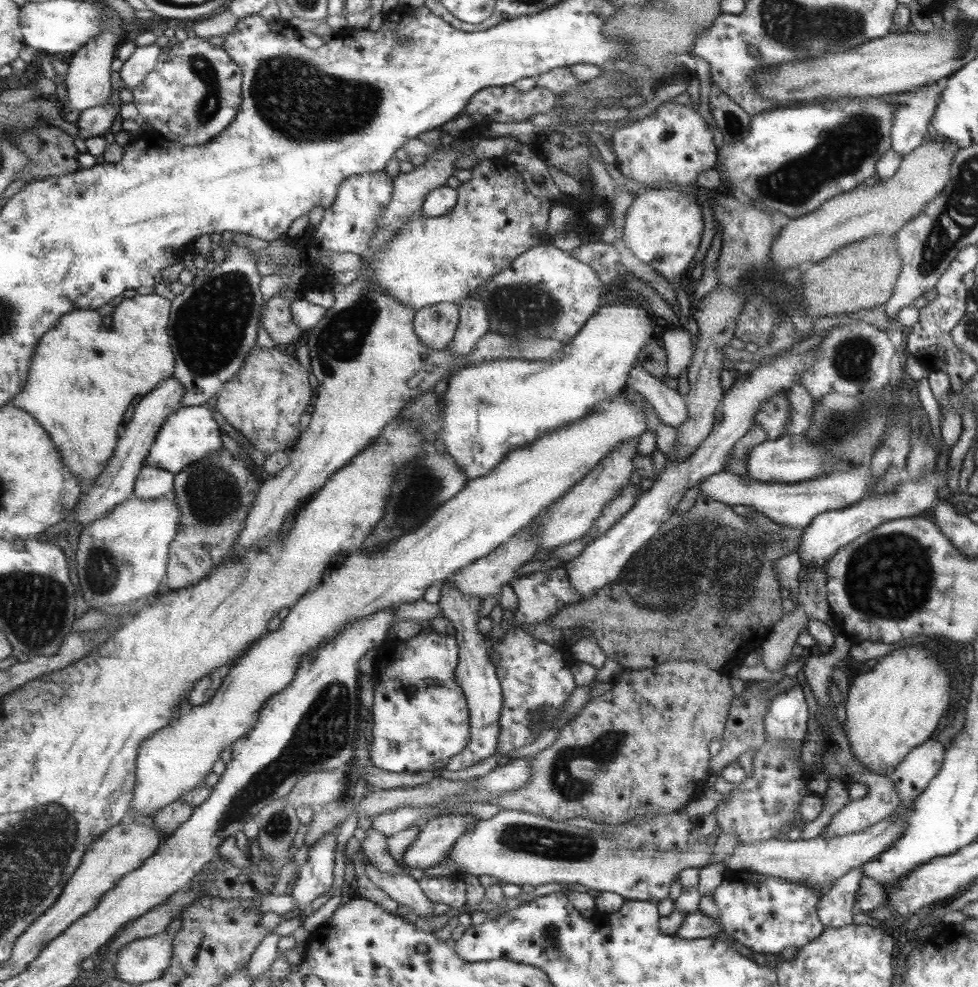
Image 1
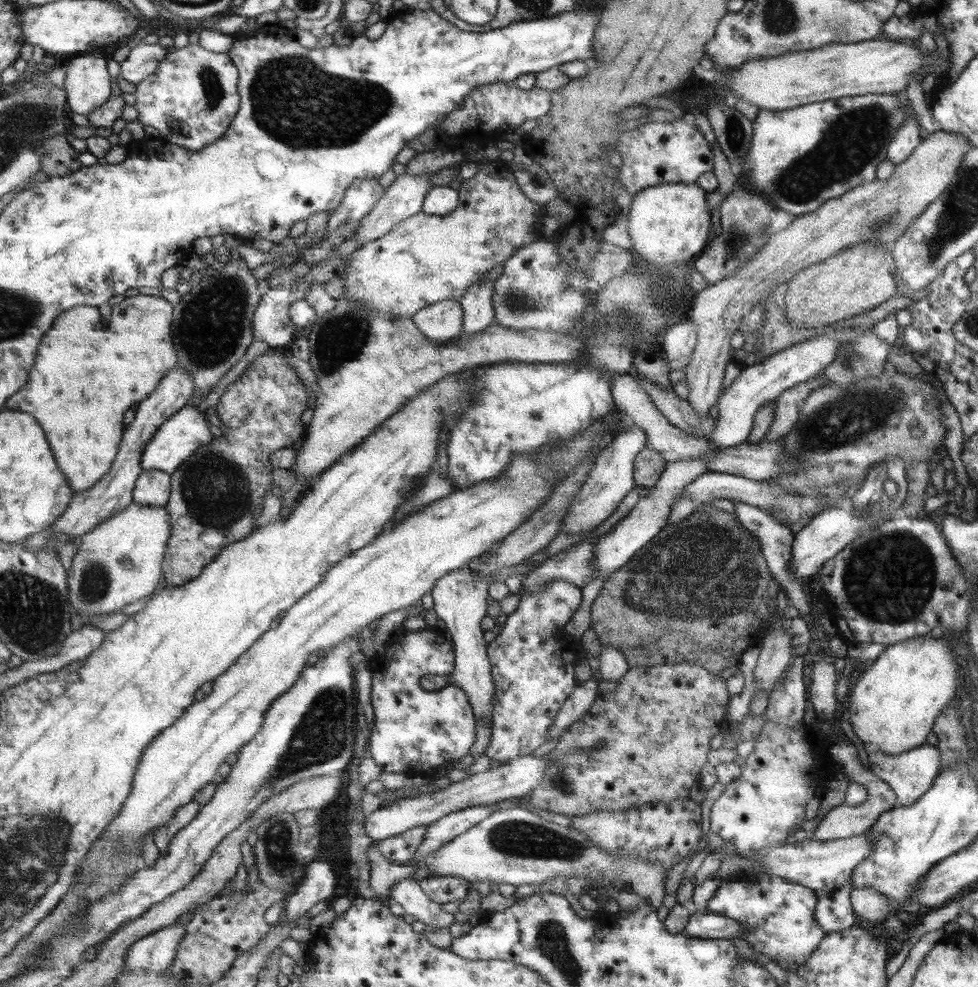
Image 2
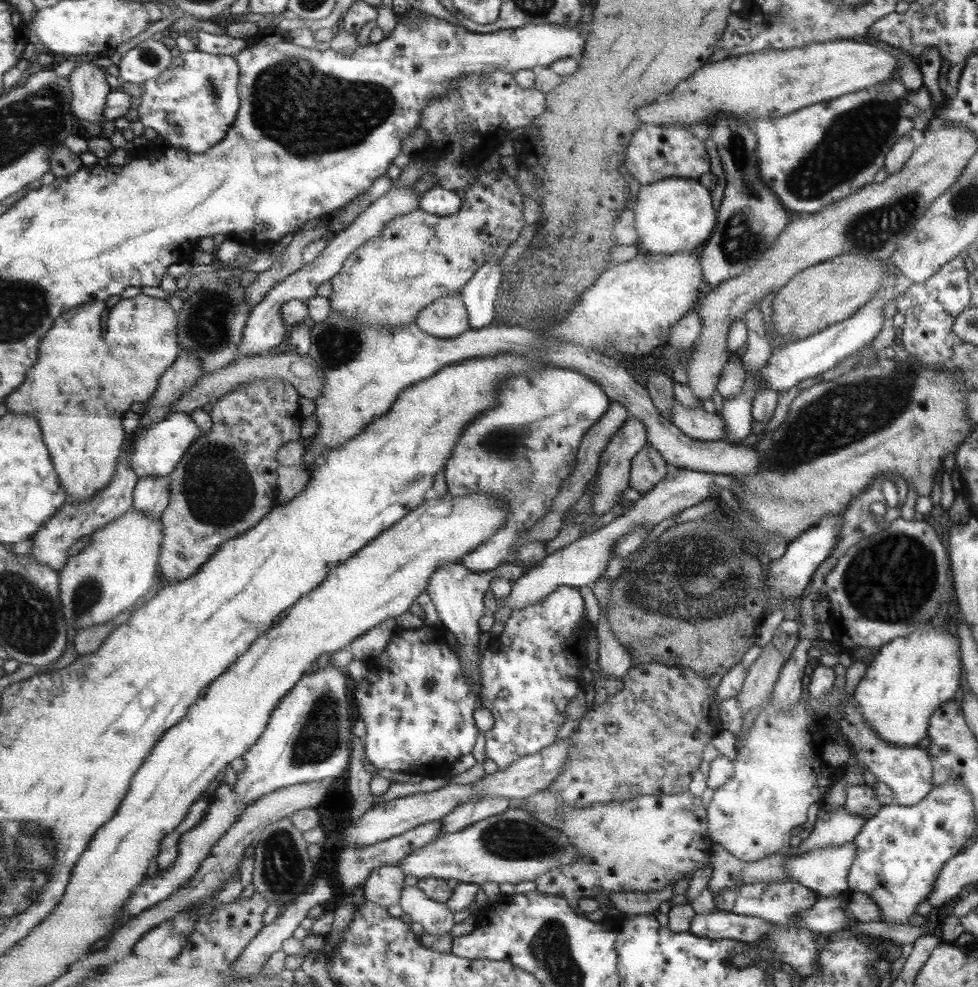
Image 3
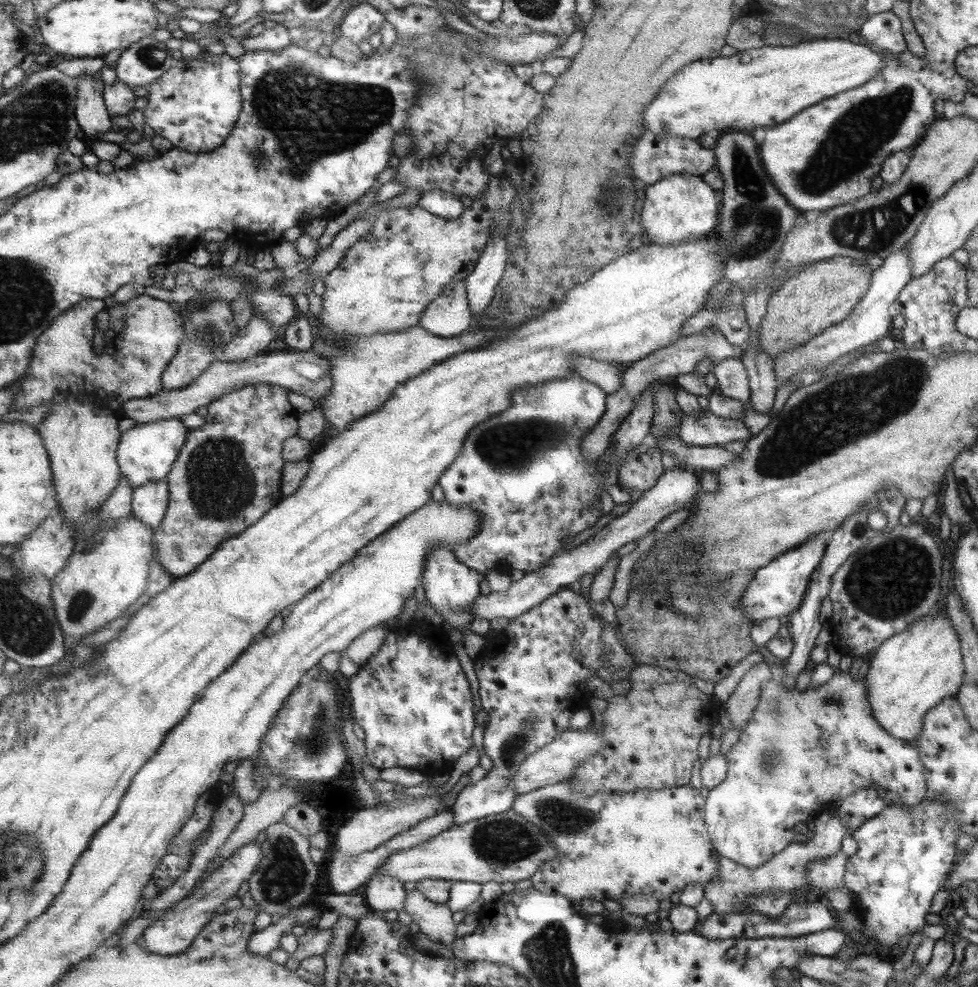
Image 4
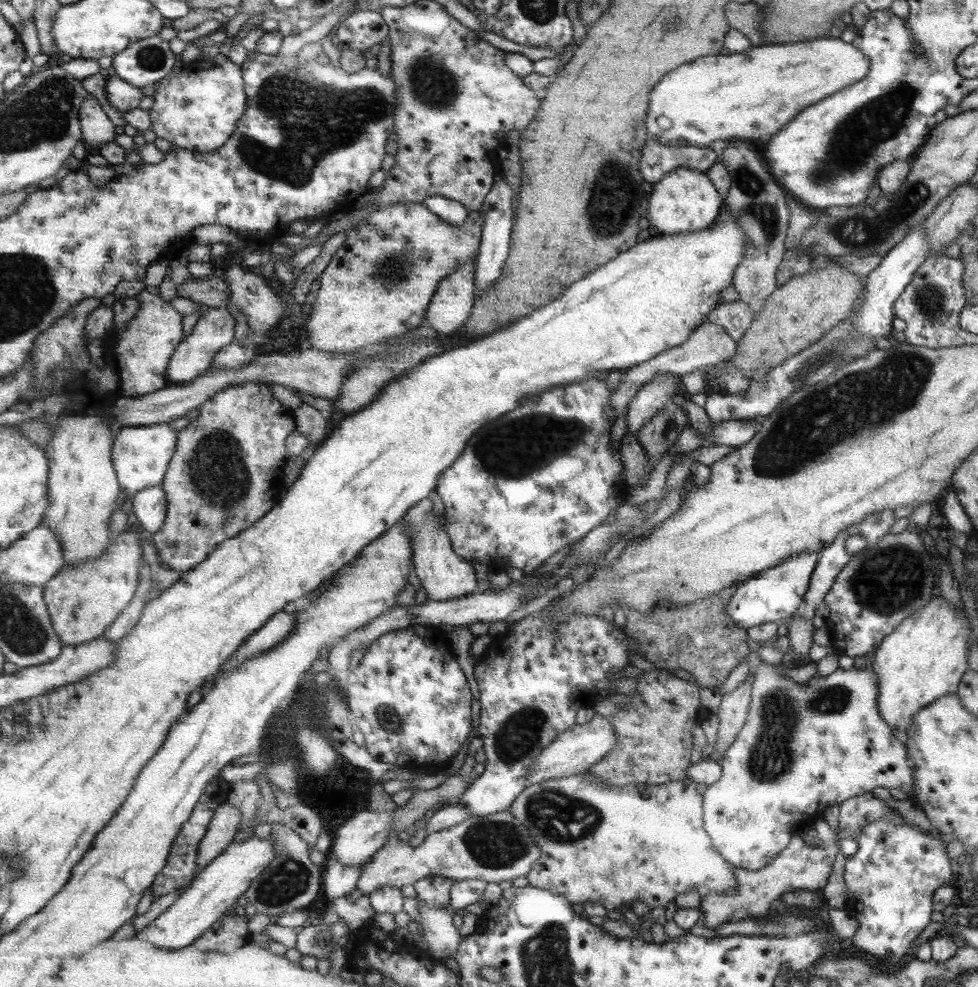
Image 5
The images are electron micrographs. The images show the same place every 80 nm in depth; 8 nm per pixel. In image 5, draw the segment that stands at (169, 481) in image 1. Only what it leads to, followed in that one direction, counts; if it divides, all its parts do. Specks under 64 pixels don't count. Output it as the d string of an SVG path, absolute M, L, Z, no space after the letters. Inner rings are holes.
M162 485L138 492L133 498L138 526L150 535L162 530L168 516L168 500Z

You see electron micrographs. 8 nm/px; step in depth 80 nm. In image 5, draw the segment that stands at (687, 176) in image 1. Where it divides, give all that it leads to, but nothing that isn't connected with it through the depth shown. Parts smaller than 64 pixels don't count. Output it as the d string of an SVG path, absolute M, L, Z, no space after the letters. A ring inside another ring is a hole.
M647 139L640 156L640 173L645 182L655 183L664 178L664 175L674 168L694 168L695 170L706 171L715 163L715 152L709 147L697 148L696 145L677 144L663 145L657 140Z

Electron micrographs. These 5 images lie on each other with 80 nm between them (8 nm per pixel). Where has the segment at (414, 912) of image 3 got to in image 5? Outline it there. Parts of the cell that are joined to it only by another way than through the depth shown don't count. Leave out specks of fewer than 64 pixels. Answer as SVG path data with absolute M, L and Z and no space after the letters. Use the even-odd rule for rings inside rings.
M420 900L420 905L422 906L422 915L419 924L424 928L424 940L428 944L427 954L433 956L435 960L442 960L444 963L446 958L455 956L462 936L451 923L450 910L447 908L429 908L422 900Z

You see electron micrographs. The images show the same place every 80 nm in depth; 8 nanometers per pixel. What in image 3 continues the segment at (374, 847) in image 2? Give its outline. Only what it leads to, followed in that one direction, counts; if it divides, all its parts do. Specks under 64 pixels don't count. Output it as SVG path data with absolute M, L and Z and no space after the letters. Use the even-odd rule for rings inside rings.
M398 866L376 868L364 884L364 898L383 908L400 904L406 886L405 875Z

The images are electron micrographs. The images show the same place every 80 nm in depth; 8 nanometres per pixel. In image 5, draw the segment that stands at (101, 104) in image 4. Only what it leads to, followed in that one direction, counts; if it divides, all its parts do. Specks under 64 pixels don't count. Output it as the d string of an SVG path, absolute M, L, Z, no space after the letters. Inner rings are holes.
M90 95L81 109L81 122L84 140L90 152L101 152L102 148L113 142L117 136L115 124L105 114L103 106L97 102L95 96Z

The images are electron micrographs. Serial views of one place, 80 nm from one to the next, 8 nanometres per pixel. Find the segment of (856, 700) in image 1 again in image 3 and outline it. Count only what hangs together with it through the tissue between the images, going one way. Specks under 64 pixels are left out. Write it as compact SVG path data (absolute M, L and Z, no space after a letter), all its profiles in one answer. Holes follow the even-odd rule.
M927 624L876 649L871 664L854 689L853 698L865 724L877 734L877 738L897 746L915 747L928 734L933 712L945 700L951 701L953 692L959 688L959 666L962 663L959 662L959 647L957 640L949 634L947 625L942 627L942 631L935 631L931 624Z

